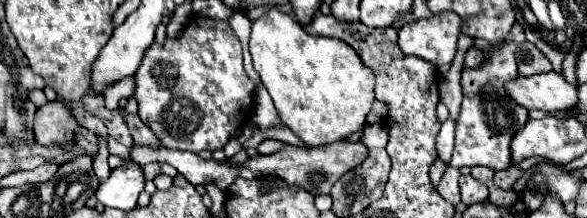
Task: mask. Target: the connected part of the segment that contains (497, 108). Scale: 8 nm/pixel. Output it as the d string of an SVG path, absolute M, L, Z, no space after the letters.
M504 42L500 48L490 48L488 60L472 70L462 70L462 112L456 122L456 146L452 152L450 166L488 166L492 170L504 170L510 166L510 140L526 124L528 110L508 100L504 84L518 76L516 70L516 42Z

